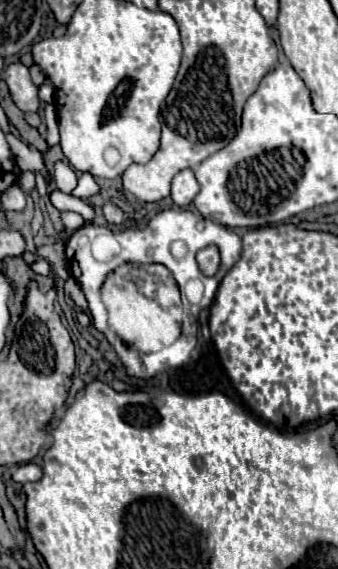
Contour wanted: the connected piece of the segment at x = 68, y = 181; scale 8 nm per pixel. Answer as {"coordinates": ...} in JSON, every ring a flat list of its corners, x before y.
{"coordinates":[[55,162,55,184,61,192,69,194,75,186,77,186,77,176,73,172,73,168,67,164,67,162]]}

